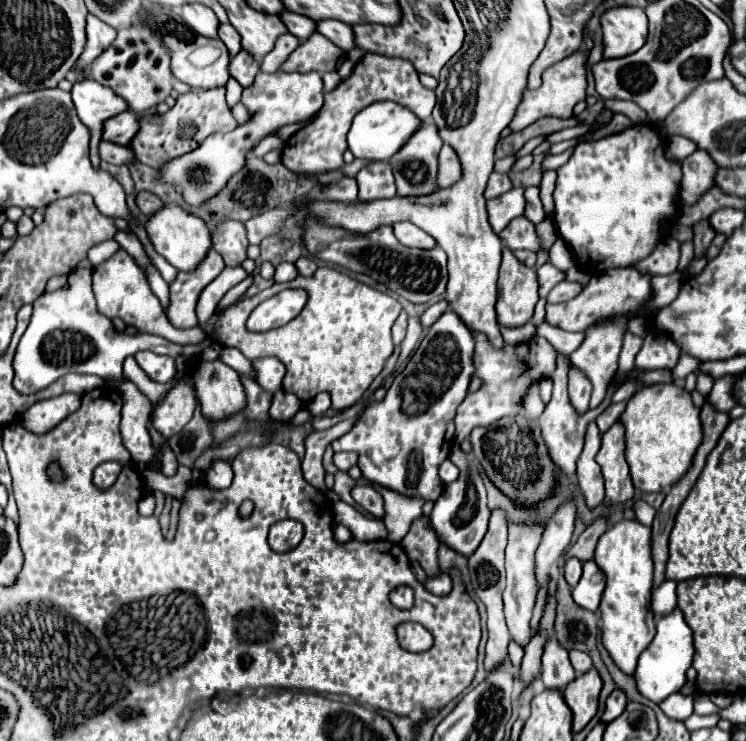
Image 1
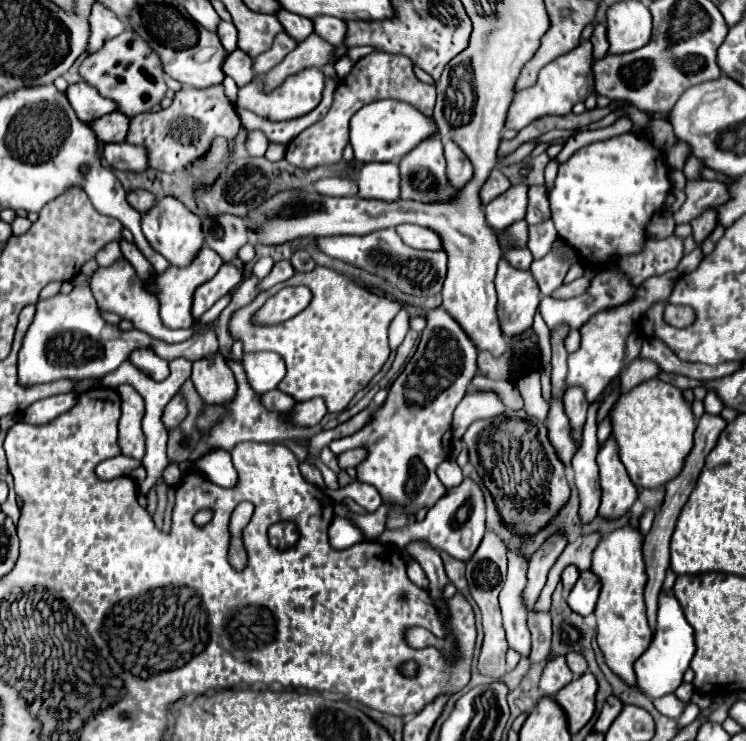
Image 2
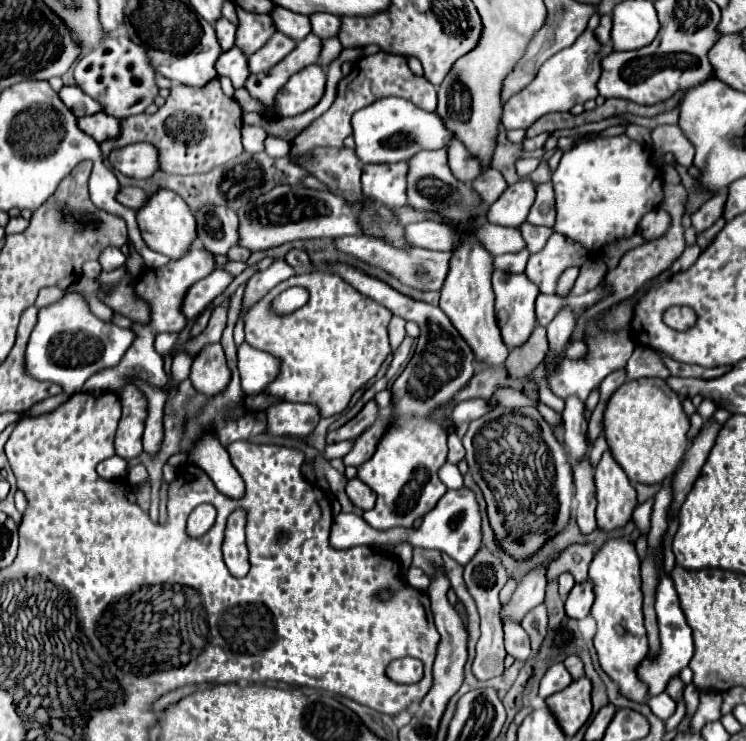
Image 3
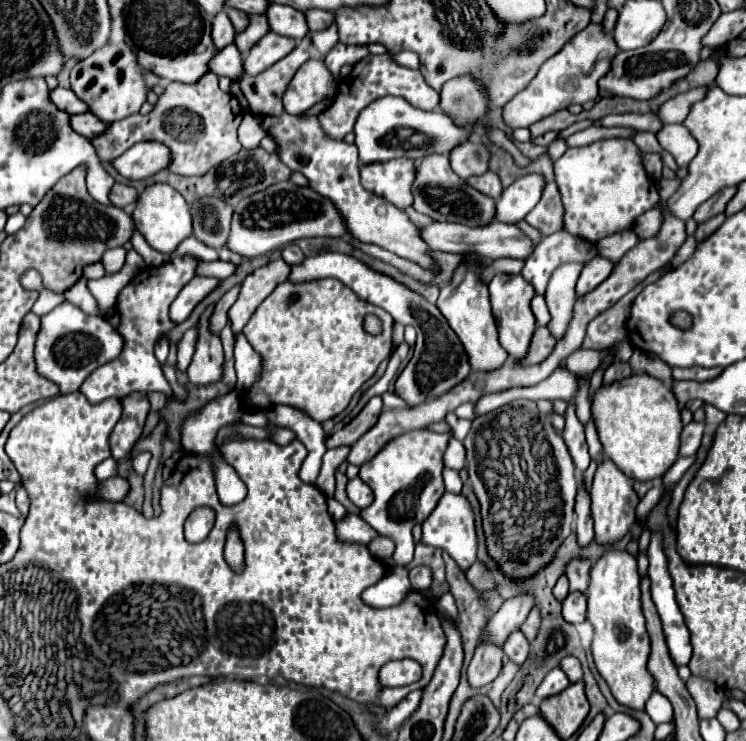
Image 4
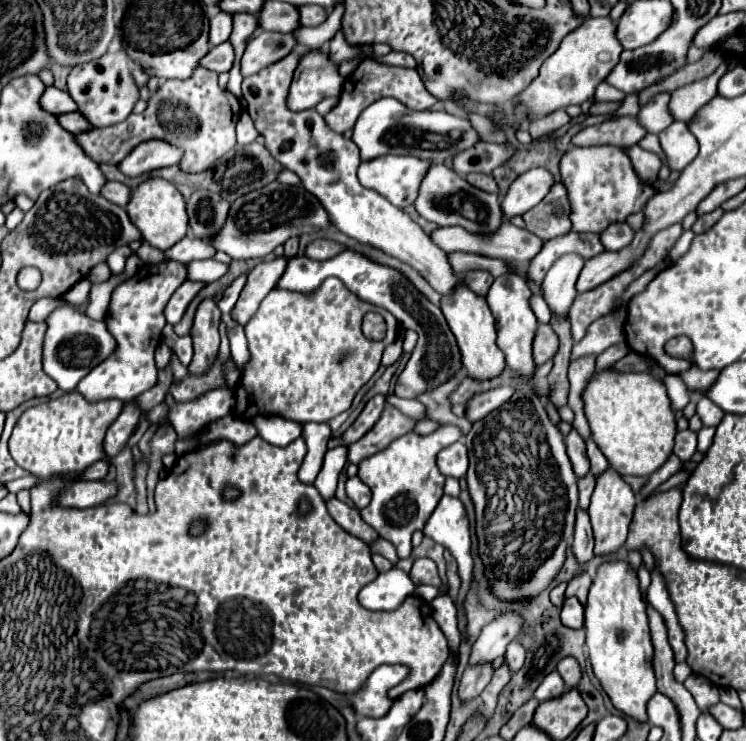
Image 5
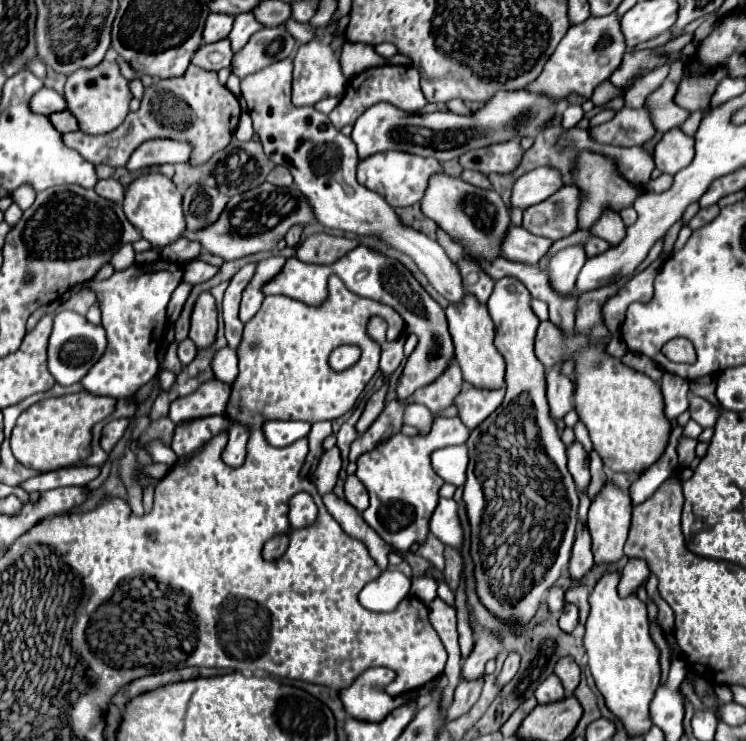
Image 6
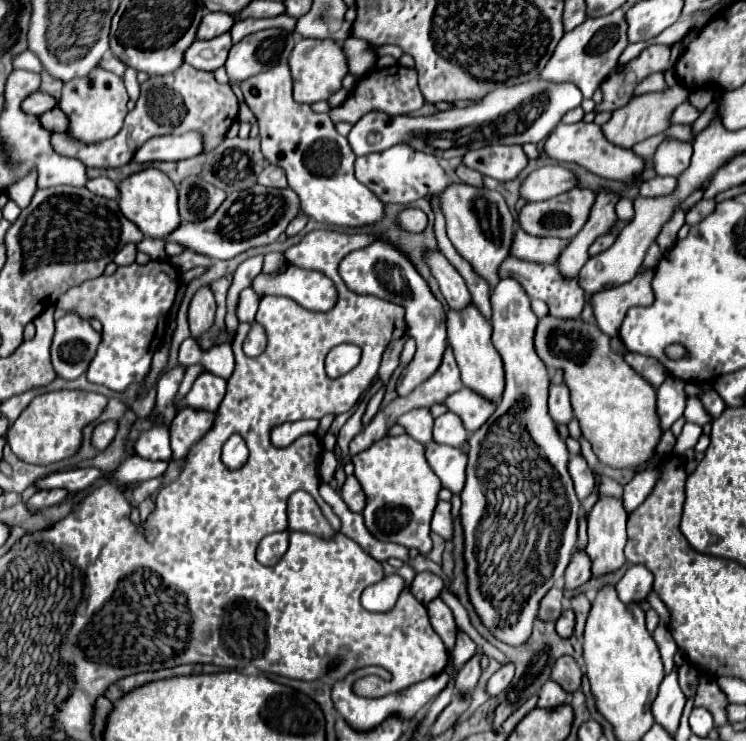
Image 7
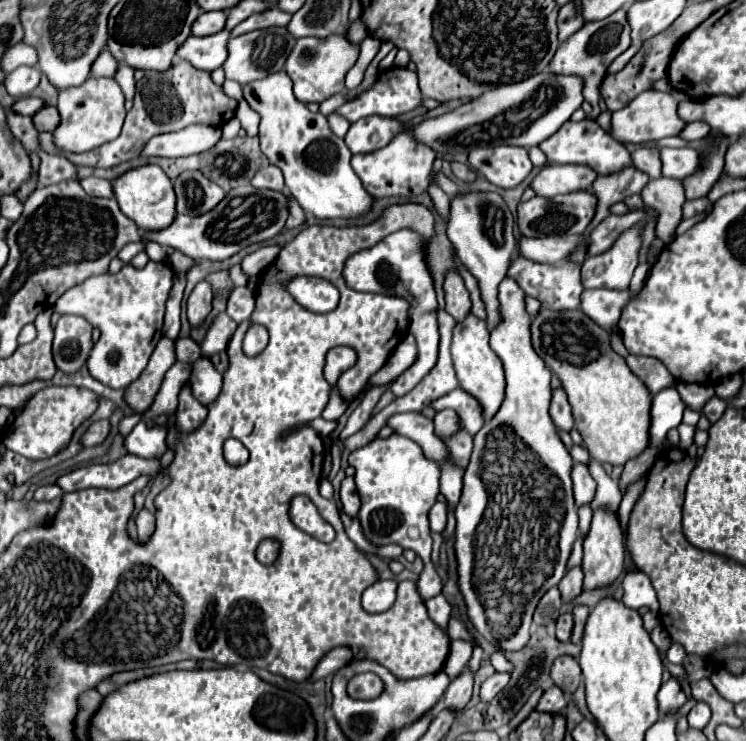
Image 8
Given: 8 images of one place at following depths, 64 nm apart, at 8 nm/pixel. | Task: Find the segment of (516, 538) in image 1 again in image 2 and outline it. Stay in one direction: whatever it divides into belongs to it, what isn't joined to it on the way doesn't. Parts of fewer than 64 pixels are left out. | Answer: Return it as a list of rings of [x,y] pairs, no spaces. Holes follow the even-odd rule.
[[[518,550],[508,552],[508,576],[500,592],[500,608],[504,616],[508,646],[524,658],[530,654],[530,632],[526,626],[528,610],[524,608],[520,598],[526,586],[526,568],[528,568],[528,562],[518,554]]]

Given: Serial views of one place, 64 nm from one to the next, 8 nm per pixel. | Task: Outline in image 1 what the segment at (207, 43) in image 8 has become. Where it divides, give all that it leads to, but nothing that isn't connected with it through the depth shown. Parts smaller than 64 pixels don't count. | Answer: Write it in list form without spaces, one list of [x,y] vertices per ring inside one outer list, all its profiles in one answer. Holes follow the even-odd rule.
[[[240,50],[228,64],[228,72],[232,78],[240,82],[240,86],[250,86],[254,82],[254,76],[260,72],[260,64],[246,52]]]

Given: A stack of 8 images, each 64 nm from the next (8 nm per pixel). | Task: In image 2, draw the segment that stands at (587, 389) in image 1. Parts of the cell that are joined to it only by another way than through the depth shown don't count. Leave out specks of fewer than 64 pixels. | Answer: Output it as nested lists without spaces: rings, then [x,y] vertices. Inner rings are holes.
[[[570,388],[564,394],[564,412],[570,420],[570,434],[572,440],[576,442],[576,446],[580,448],[580,436],[582,436],[582,428],[586,422],[586,410],[588,410],[588,402],[584,398],[584,390],[580,388]]]

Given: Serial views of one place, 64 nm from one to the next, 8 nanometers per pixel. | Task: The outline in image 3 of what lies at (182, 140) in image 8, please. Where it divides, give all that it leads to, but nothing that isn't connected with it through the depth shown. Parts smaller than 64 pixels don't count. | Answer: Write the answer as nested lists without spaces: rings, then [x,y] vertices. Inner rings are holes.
[[[130,144],[124,146],[122,150],[116,150],[108,156],[108,162],[112,164],[112,168],[116,168],[118,172],[122,172],[128,178],[150,178],[160,162],[158,162],[158,154],[156,154],[156,146],[152,144]]]

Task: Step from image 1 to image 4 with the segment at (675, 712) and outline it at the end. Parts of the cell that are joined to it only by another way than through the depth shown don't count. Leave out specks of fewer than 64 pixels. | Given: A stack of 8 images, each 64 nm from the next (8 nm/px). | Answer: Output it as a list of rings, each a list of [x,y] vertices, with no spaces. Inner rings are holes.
[[[654,692],[654,694],[650,696],[650,700],[646,702],[646,712],[648,712],[648,716],[650,716],[656,724],[674,722],[672,704],[670,704],[670,700],[664,698],[660,692]]]

